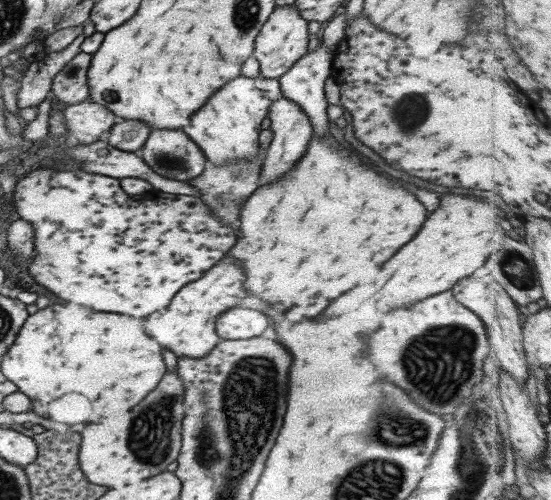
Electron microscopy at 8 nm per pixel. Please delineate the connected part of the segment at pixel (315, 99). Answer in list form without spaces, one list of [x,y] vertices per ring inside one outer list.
[[[319,42],[318,47],[314,51],[305,53],[303,57],[297,60],[278,80],[282,96],[285,99],[294,101],[310,119],[313,131],[316,136],[323,138],[325,133],[329,133],[329,118],[327,117],[328,101],[325,96],[324,83],[329,76],[332,76],[332,59],[334,53],[327,48],[323,42]]]

